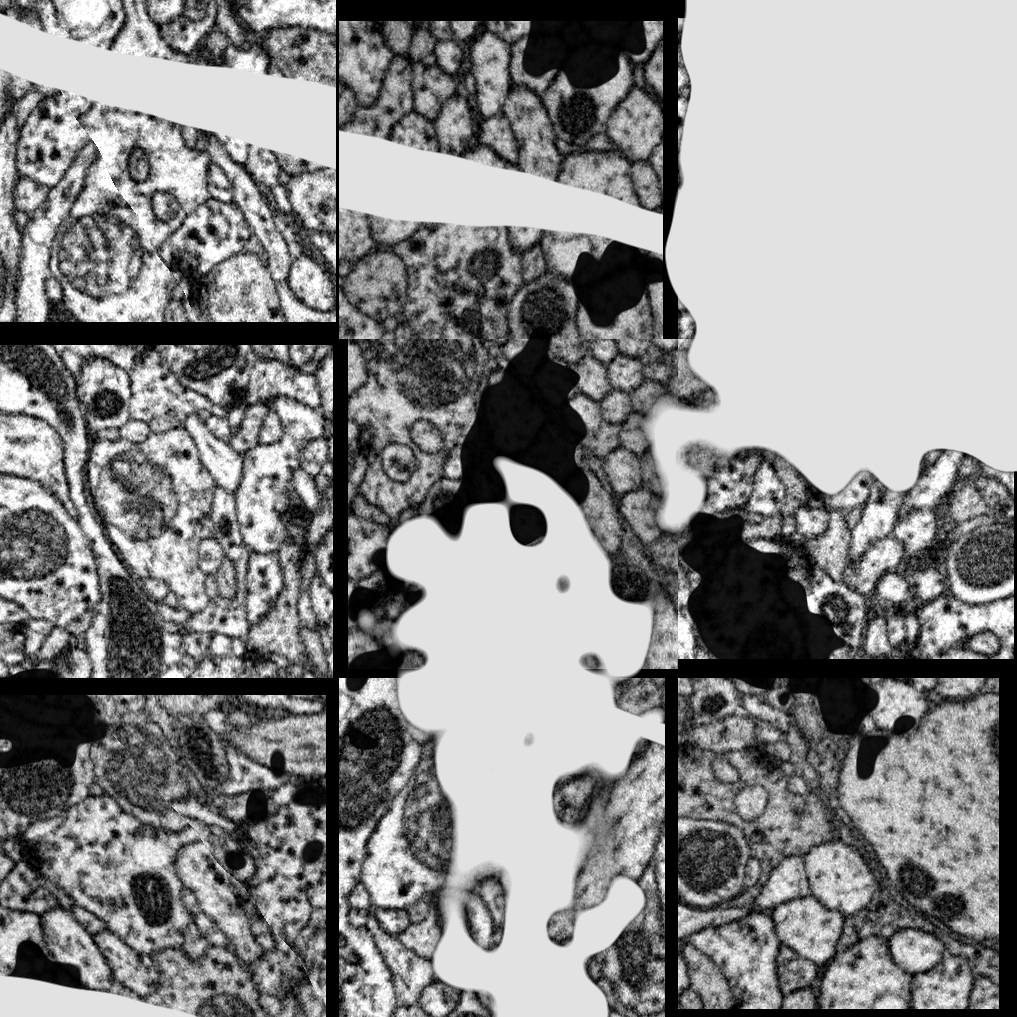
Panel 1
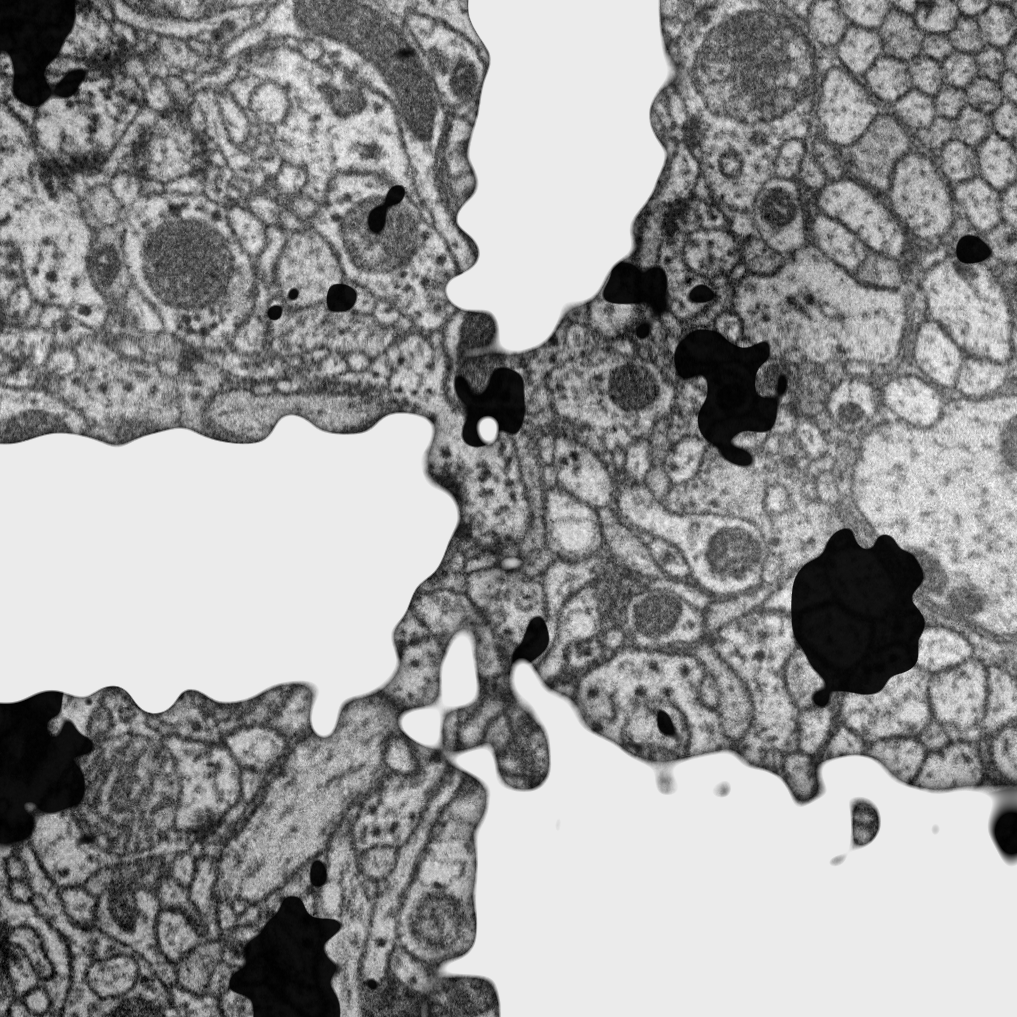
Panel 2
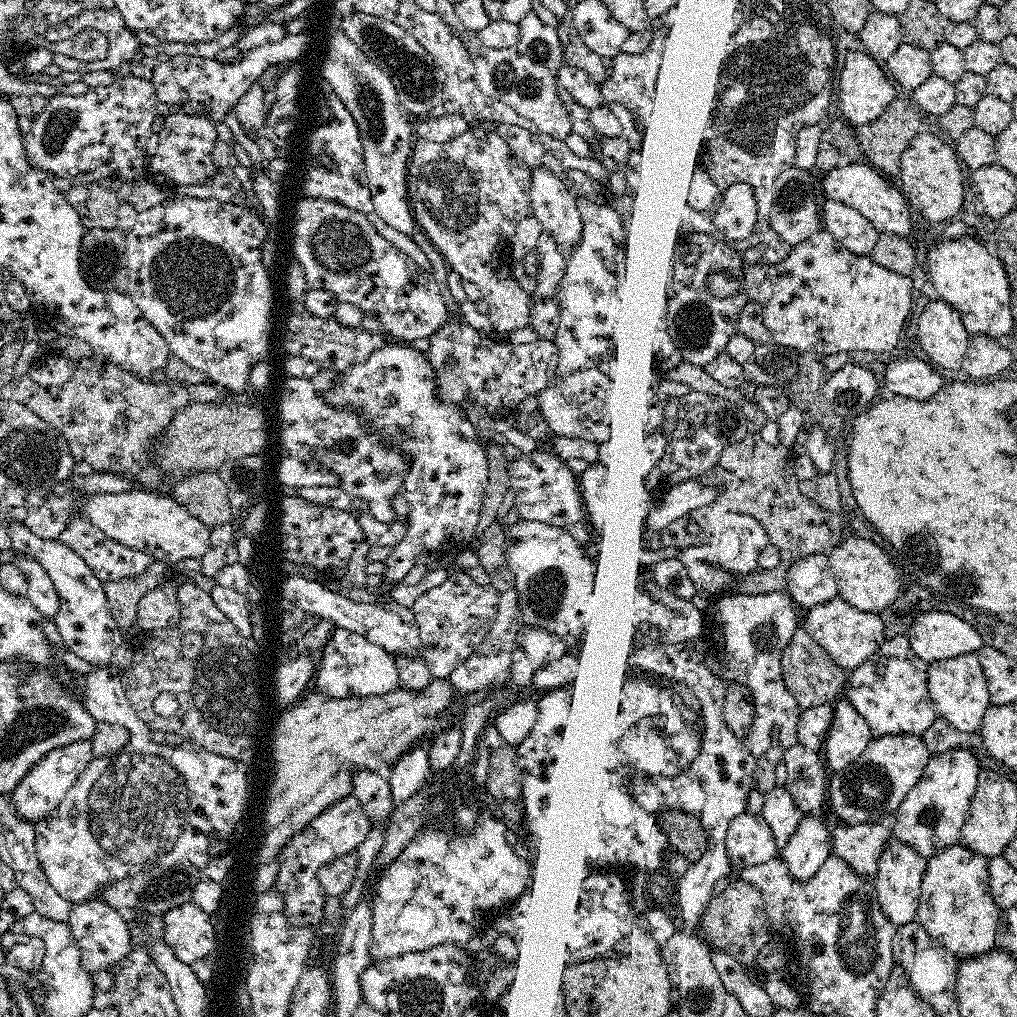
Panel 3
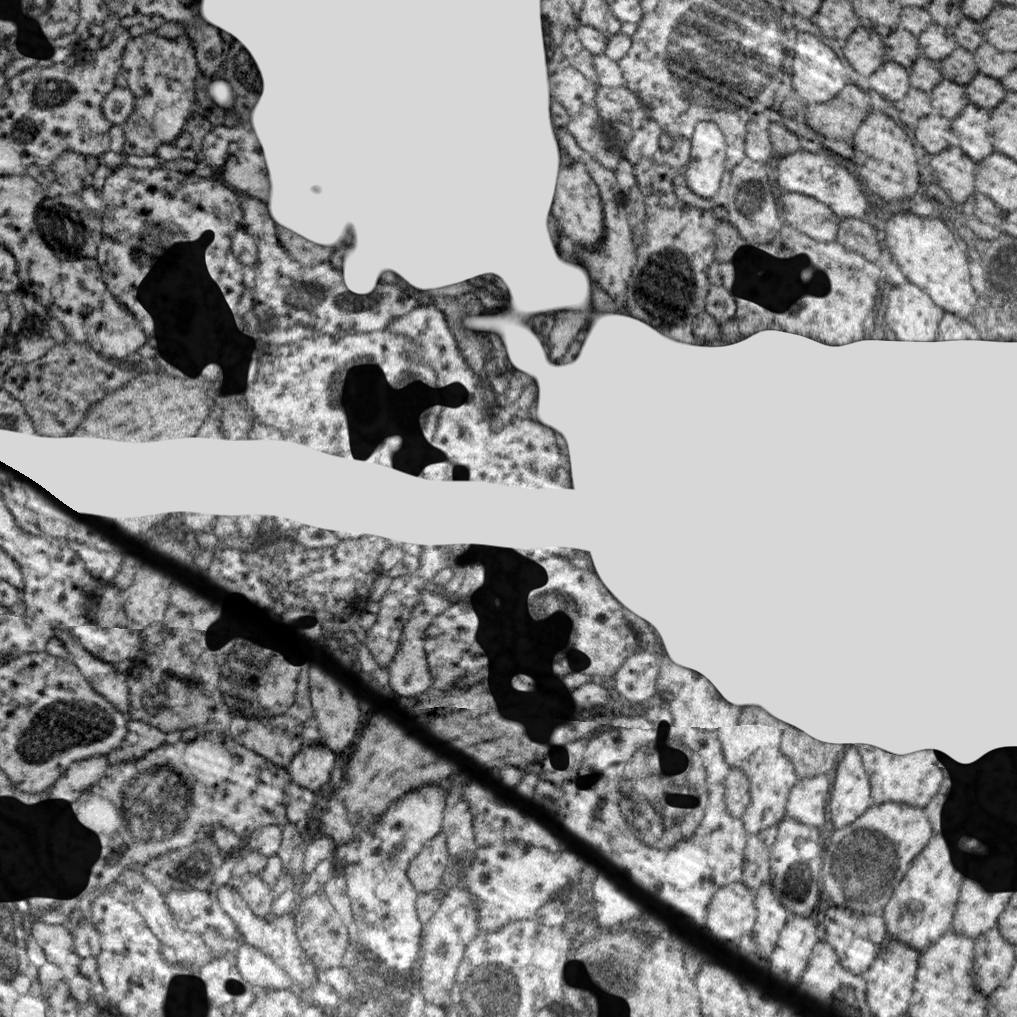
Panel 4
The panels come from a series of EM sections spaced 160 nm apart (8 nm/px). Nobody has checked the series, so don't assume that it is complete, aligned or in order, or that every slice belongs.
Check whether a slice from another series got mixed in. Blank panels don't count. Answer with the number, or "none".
none

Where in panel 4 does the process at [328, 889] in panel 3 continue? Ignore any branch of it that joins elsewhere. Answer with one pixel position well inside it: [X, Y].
[424, 871]

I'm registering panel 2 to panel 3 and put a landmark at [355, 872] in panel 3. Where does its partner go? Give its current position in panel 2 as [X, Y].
[402, 859]

